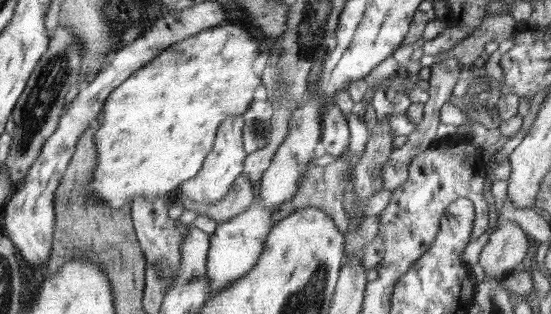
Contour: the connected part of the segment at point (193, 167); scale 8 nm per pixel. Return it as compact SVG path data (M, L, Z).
M225 22L222 26L218 25L182 41L165 48L158 56L155 56L148 64L139 68L137 72L131 74L124 82L120 83L108 96L103 103L102 115L100 115L100 125L97 129L95 141L97 146L97 165L93 180L89 182L87 197L94 197L105 202L108 207L123 207L125 204L132 204L136 198L159 199L170 197L176 188L186 182L190 177L198 174L202 168L203 160L210 154L213 147L219 126L229 116L244 114L254 100L255 89L261 85L261 78L255 74L253 69L254 61L263 48L262 42L252 34L252 29L240 23Z

